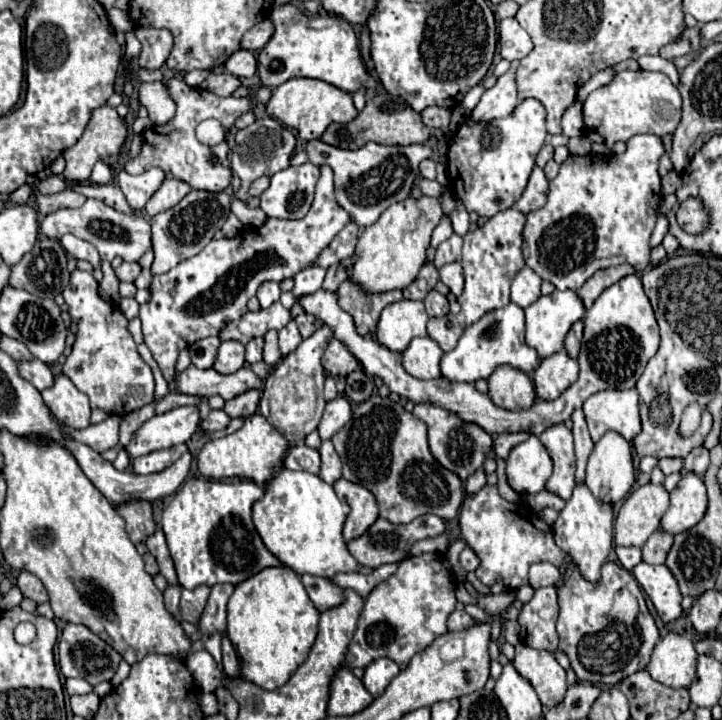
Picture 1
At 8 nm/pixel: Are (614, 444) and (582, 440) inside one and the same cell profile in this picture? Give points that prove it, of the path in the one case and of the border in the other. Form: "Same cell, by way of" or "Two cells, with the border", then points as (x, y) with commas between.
Two cells, with the border (584, 483), (587, 462), (590, 458), (590, 455), (592, 454), (592, 451), (594, 450), (595, 444)

